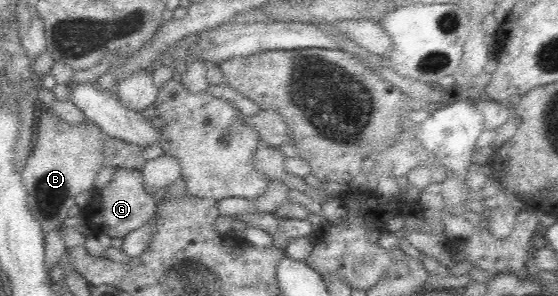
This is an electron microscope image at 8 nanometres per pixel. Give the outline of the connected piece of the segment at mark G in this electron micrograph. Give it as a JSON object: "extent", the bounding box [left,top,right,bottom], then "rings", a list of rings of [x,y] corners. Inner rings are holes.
{"extent":[81,168,156,239],"rings":[[[117,168],[108,184],[94,190],[92,202],[81,211],[91,234],[102,233],[111,239],[124,238],[128,232],[141,228],[156,216],[156,201],[141,176],[138,169]]]}

